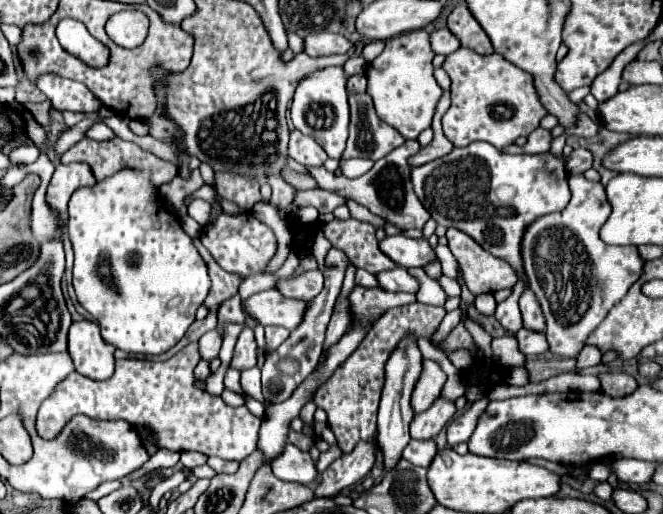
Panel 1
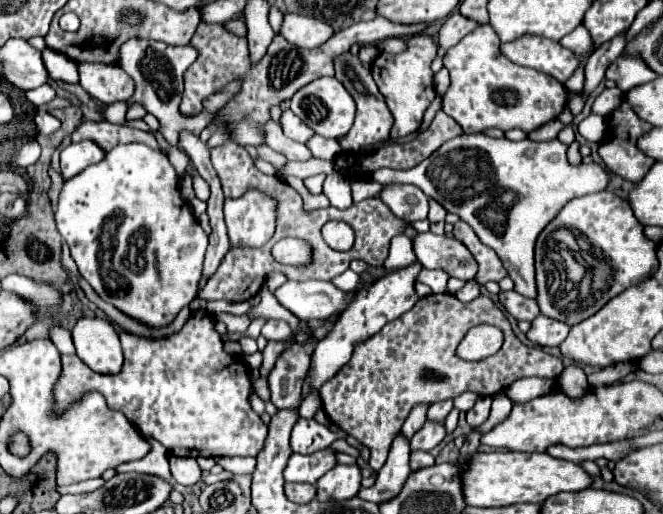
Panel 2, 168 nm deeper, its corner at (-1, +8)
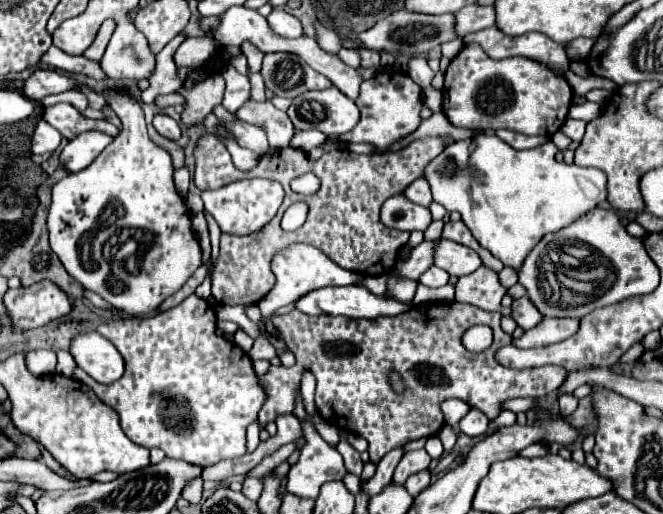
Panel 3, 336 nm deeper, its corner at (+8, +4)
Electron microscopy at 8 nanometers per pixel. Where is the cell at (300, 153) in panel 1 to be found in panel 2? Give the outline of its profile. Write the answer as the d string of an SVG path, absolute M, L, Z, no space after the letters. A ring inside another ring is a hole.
M292 110L282 112L282 128L284 128L284 134L288 138L302 142L302 144L306 144L314 136L314 130L308 128Z

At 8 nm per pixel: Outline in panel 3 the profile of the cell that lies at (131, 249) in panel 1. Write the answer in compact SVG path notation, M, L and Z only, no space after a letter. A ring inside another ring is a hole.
M121 88L105 90L103 96L123 122L123 128L91 166L65 176L53 186L53 202L47 218L51 250L85 290L101 294L107 302L127 314L153 314L159 304L175 294L201 266L201 248L191 230L191 212L173 184L171 156L147 136L141 102Z

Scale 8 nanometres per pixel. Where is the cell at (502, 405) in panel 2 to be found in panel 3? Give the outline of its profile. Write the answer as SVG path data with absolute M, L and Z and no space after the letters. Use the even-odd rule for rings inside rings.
M503 410L503 412L495 418L495 422L491 422L489 426L491 426L491 428L495 428L495 426L513 426L513 424L515 424L515 418L517 418L515 412Z

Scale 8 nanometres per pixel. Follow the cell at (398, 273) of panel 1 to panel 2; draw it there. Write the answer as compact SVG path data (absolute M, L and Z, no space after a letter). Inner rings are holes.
M422 268L422 272L418 274L416 282L422 282L422 284L430 286L432 292L446 292L448 278L450 276L444 270L426 270L426 268Z

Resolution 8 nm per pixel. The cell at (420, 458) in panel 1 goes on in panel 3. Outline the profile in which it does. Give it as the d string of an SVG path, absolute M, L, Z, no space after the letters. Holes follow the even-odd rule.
M423 470L423 472L415 474L415 476L409 476L409 480L407 480L405 488L407 488L407 492L415 498L419 492L423 492L423 490L429 486L429 482L431 482L429 470Z

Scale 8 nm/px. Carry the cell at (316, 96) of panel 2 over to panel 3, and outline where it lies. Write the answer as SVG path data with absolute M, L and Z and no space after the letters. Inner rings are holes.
M339 88L305 92L293 100L287 114L297 130L321 130L327 136L345 134L359 120L355 102Z

